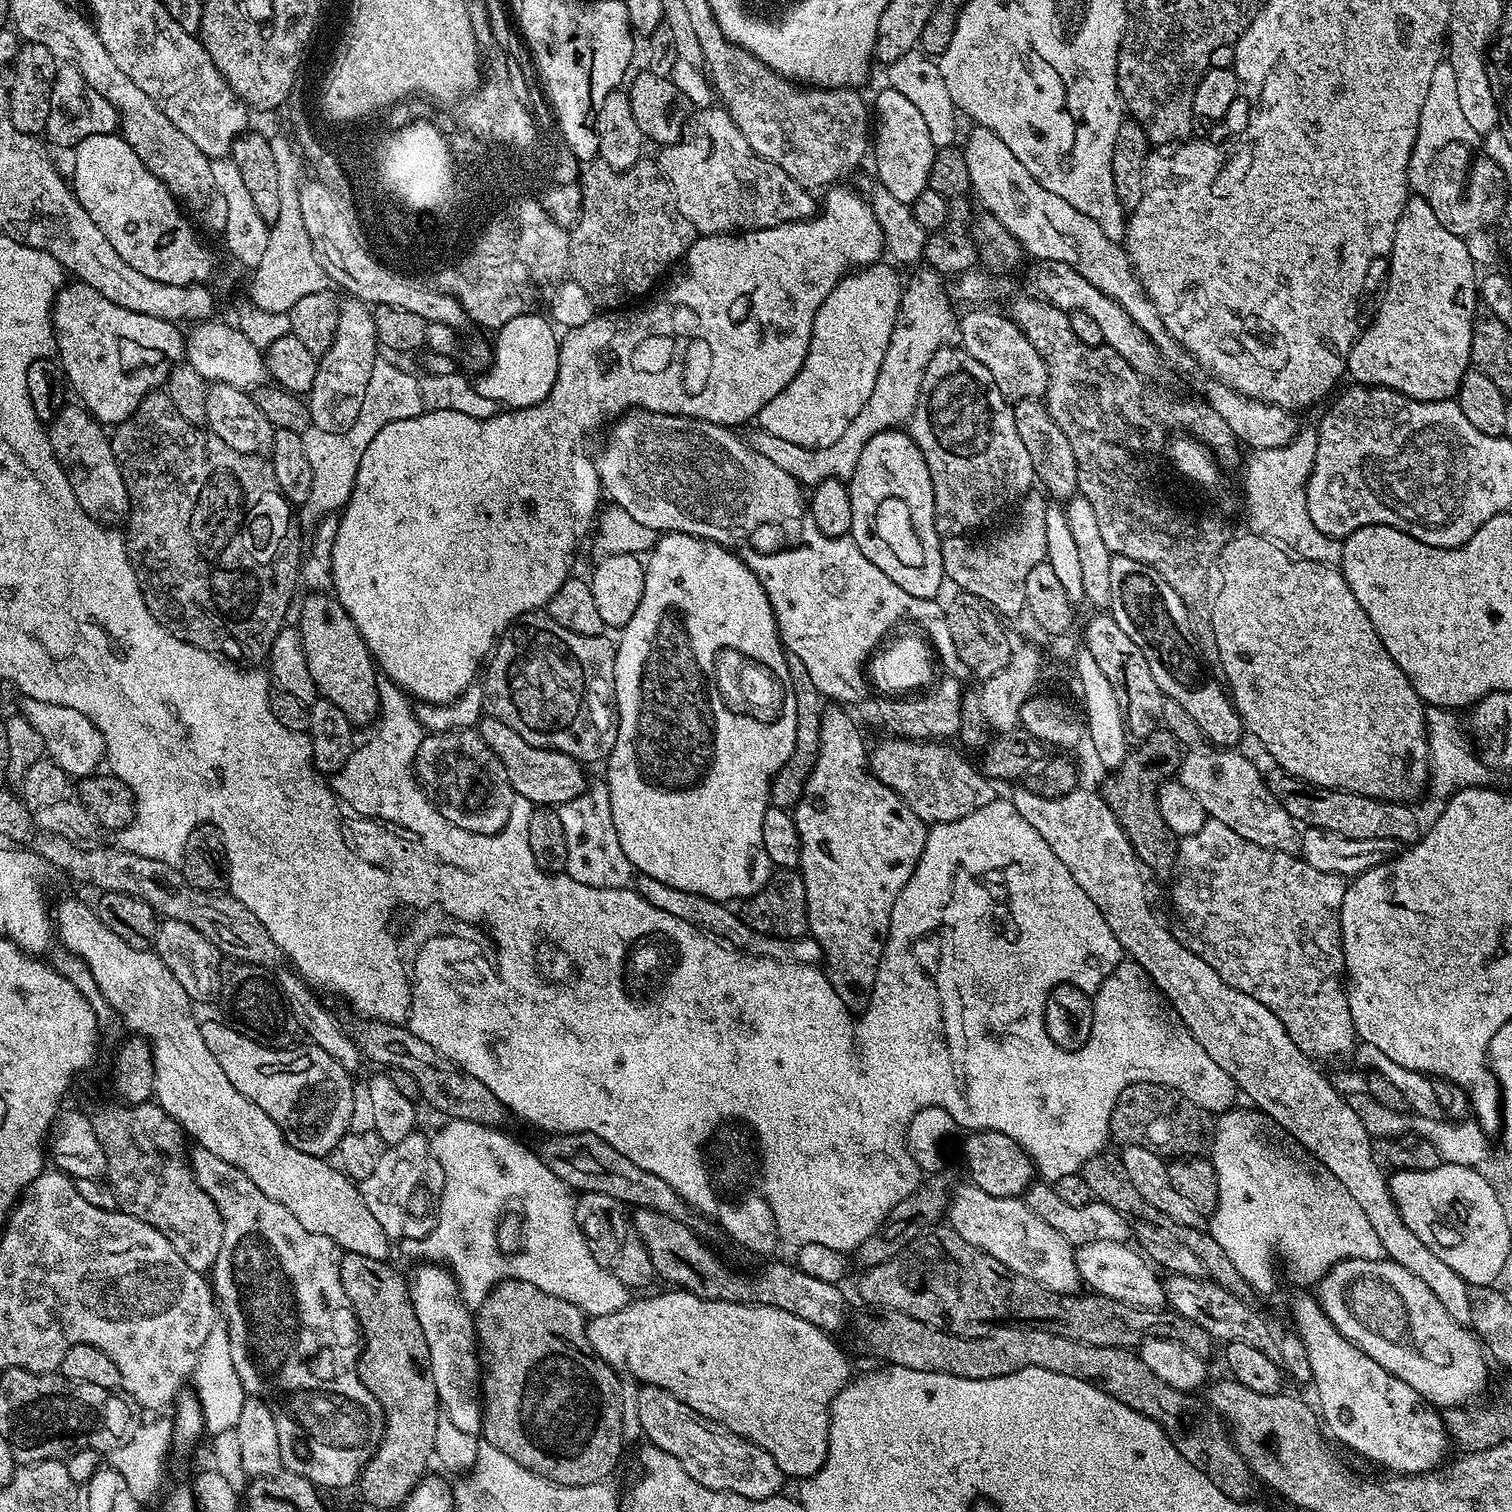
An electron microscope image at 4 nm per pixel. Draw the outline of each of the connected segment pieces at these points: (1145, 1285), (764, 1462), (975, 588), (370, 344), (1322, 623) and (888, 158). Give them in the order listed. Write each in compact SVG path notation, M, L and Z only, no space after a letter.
M1090 1242L1075 1249L1076 1265L1081 1281L1088 1284L1093 1293L1118 1302L1126 1302L1135 1308L1165 1307L1165 1281L1161 1273L1131 1243L1125 1242Z
M653 1384L643 1385L636 1396L636 1416L645 1432L647 1443L674 1454L682 1462L682 1470L710 1490L742 1494L742 1498L765 1500L777 1495L786 1483L784 1471L754 1442L726 1430L718 1422L690 1410L678 1398Z
M1039 491L1029 492L1019 501L1020 513L1017 514L1016 521L1009 528L994 533L989 540L972 540L976 538L969 538L967 535L943 537L940 541L940 549L942 550L942 566L945 577L951 583L953 580L959 591L969 592L983 600L1001 617L1007 618L1007 616L1016 616L1019 612L1023 613L1026 602L1026 578L1030 574L1030 570L1034 570L1034 566L1045 563L1048 555L1046 550L1046 518L1044 517L1046 500L1043 499L1045 500L1045 497Z
M355 298L345 299L340 306L334 342L319 357L314 386L306 396L308 412L315 427L327 432L344 432L356 421L378 359L376 348L378 341L369 305Z
M1251 534L1243 535L1233 535L1218 554L1218 583L1215 585L1210 603L1214 642L1218 642L1218 658L1224 671L1223 679L1245 729L1249 733L1253 732L1257 742L1272 755L1271 763L1275 767L1297 776L1300 780L1305 780L1308 784L1315 784L1317 788L1336 788L1340 792L1362 794L1375 800L1389 800L1391 804L1411 805L1412 800L1418 799L1423 792L1425 795L1426 785L1430 780L1428 731L1424 721L1425 705L1420 695L1416 693L1414 686L1410 686L1398 662L1390 658L1386 646L1382 646L1378 630L1374 630L1370 618L1366 618L1366 610L1358 606L1358 598L1350 590L1339 567L1302 560L1285 552L1279 544L1266 538Z
M884 86L872 102L872 155L877 181L893 194L894 198L911 205L918 194L928 187L935 146L930 139L927 125L914 103L902 92Z

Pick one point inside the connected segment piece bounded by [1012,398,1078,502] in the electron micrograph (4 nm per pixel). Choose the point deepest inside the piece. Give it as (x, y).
(1050, 454)

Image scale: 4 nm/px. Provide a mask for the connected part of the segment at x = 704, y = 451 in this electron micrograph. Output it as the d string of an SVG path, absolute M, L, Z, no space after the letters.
M633 410L617 419L615 423L607 429L608 441L604 444L600 456L595 457L596 469L600 486L605 497L608 496L615 507L626 510L634 522L642 522L642 526L650 526L657 534L665 532L685 532L691 536L701 536L704 540L713 540L716 544L725 546L737 546L736 544L749 544L756 551L756 554L766 552L779 552L781 548L789 543L791 536L795 537L802 527L802 521L806 516L806 496L802 493L802 485L799 484L786 470L774 466L774 462L768 461L763 454L758 454L758 450L751 448L747 439L740 440L735 435L733 429L724 428L720 424L711 424L705 420L695 420L689 416L675 416L674 414L658 414L657 412L645 412L643 410Z

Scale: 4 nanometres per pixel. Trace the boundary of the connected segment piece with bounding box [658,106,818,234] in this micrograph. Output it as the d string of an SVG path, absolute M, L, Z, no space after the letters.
M723 106L701 108L688 121L686 135L676 144L666 144L659 149L660 172L672 188L678 210L700 234L739 234L759 228L782 226L789 220L807 220L818 211L818 200L811 191L805 190L774 162L758 155L750 142L738 130L736 123Z

